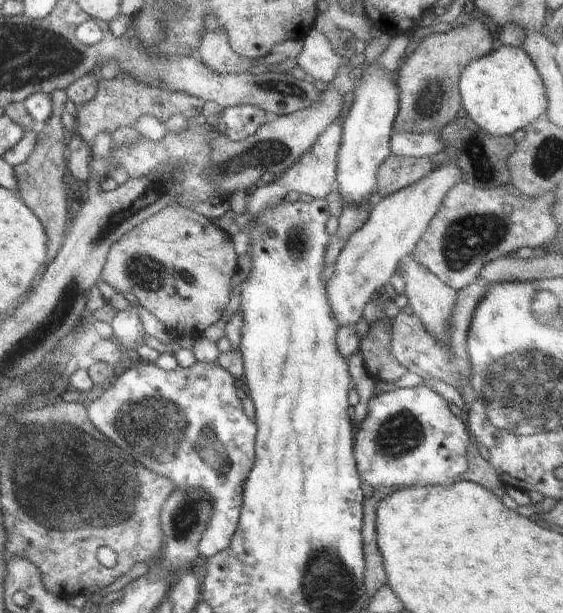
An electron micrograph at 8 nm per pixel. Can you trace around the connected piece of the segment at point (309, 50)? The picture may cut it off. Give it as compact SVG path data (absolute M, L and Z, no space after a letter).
M310 28L303 42L302 52L297 57L298 67L306 71L307 80L321 87L330 85L338 68L349 60L335 54L334 42L330 42L318 28Z

